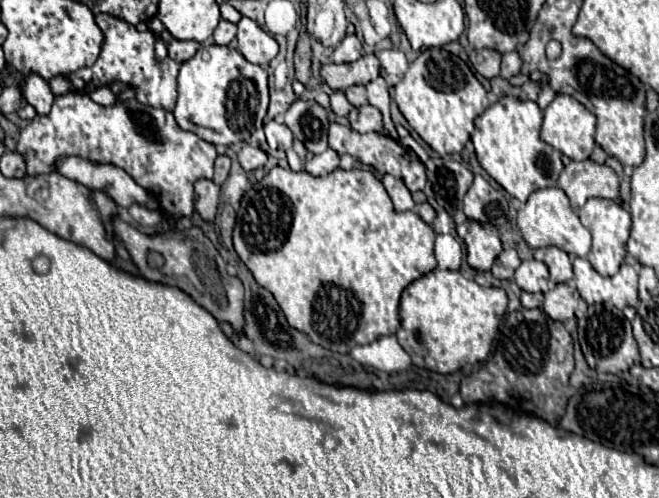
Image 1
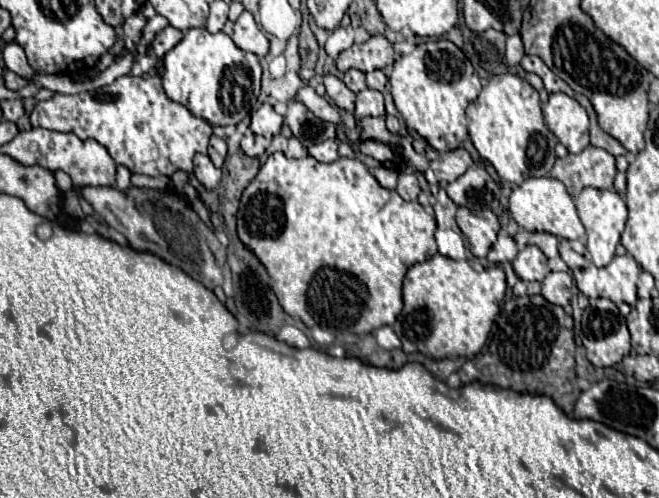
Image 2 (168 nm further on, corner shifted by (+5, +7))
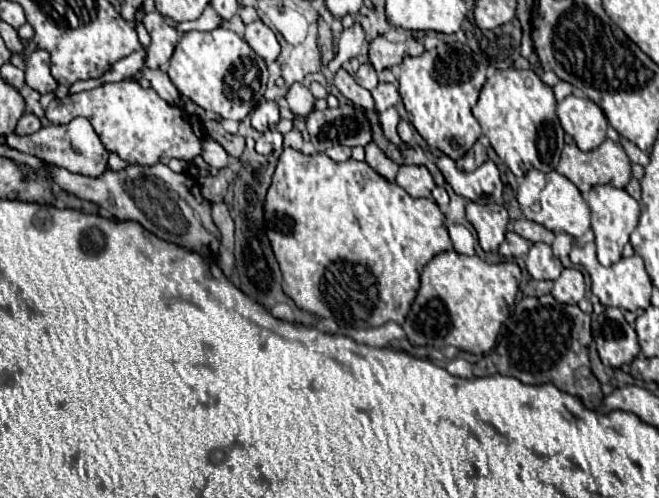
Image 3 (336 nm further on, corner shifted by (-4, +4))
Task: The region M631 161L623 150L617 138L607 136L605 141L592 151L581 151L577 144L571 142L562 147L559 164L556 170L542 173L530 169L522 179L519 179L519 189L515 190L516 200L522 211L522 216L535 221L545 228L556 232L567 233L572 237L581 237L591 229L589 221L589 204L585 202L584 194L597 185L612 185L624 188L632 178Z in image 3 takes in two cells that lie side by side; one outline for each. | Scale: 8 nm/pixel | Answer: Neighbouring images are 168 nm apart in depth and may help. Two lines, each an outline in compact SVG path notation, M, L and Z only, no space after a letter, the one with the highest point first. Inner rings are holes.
M607 136L599 147L587 152L581 151L574 142L565 144L562 147L560 161L556 167L556 171L557 173L561 173L561 175L565 175L571 183L577 186L581 194L584 195L597 185L608 184L619 189L624 188L632 178L631 167L632 164L627 156L627 152L623 150L618 139L615 137L611 139L611 136Z
M530 169L522 179L519 179L519 189L515 190L516 200L522 211L522 216L535 221L545 228L556 232L567 233L572 237L581 237L585 231L591 229L589 221L589 204L585 202L581 191L571 183L565 175L556 170L542 173L537 169Z

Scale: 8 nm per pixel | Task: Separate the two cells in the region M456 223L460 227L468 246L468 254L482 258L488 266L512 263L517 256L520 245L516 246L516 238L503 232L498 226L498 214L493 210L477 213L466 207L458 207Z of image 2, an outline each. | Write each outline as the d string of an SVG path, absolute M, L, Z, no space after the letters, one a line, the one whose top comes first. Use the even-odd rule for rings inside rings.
M458 207L456 223L460 227L468 246L468 254L482 258L486 261L487 254L495 244L498 233L502 232L503 226L498 226L498 214L493 210L483 210L477 213L466 207Z
M500 232L495 239L495 244L492 244L490 248L486 264L488 266L498 266L500 264L512 263L517 256L517 252L520 249L520 245L516 246L516 238L510 237L508 233Z

